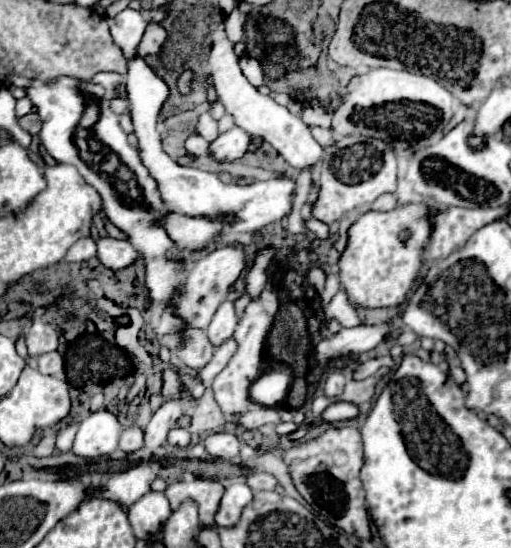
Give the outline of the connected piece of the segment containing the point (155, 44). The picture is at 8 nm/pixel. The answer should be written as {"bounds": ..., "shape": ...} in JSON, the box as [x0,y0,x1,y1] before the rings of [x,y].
{"bounds":[139,24,167,56],"shape":[[[149,24],[147,32],[143,36],[143,46],[139,48],[139,56],[147,56],[147,54],[159,54],[161,46],[167,40],[167,32],[161,24]]]}

